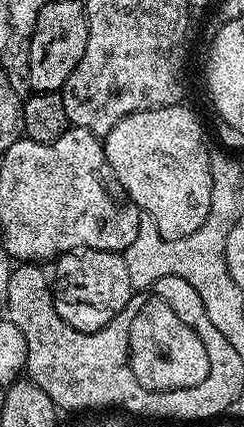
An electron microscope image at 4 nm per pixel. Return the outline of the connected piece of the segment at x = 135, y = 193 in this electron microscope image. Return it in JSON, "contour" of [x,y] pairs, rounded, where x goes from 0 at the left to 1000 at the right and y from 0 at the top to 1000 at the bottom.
{"contour":[[[766,244],[701,246],[602,255],[516,269],[418,326],[426,361],[516,457],[574,487],[586,506],[611,508],[639,527],[648,550],[672,564],[750,564],[795,541],[844,522],[861,504],[869,473],[869,412],[852,372],[861,347],[836,333],[836,302],[803,276],[787,255],[766,255]]]}

